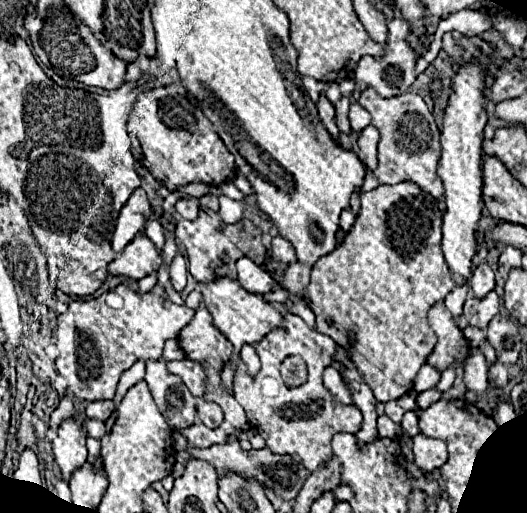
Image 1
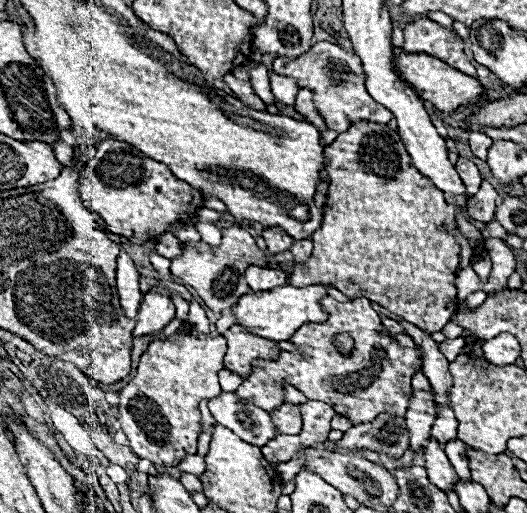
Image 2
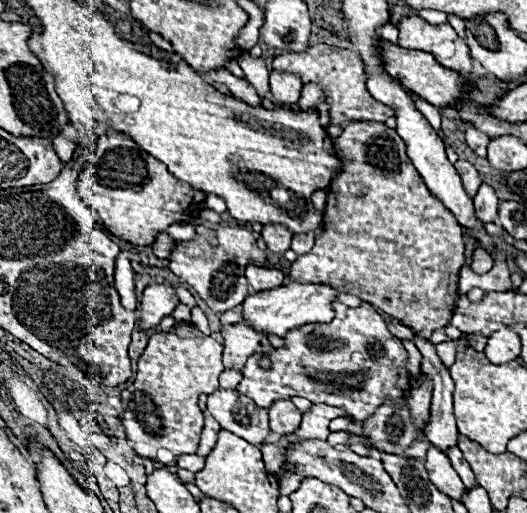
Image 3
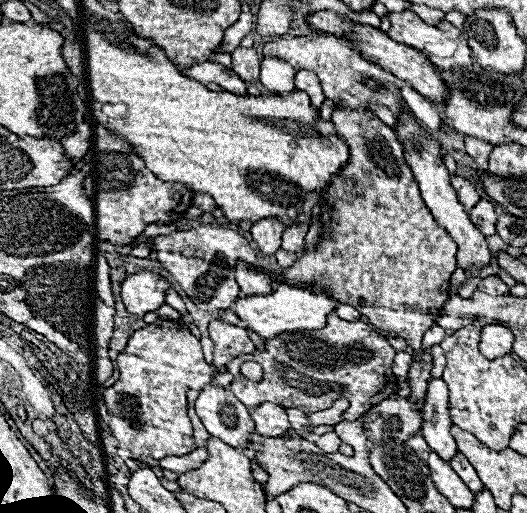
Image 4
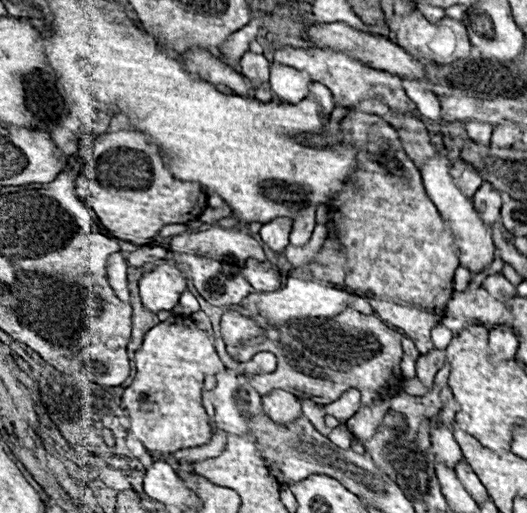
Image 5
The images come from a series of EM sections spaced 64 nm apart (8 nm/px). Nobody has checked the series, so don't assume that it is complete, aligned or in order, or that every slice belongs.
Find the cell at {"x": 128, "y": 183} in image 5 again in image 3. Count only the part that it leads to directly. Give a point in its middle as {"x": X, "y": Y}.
{"x": 136, "y": 196}

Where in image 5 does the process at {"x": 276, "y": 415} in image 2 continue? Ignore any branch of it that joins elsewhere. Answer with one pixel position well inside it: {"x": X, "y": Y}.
{"x": 282, "y": 406}

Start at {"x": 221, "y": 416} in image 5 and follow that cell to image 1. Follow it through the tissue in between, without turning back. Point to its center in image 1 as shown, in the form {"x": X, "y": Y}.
{"x": 168, "y": 392}

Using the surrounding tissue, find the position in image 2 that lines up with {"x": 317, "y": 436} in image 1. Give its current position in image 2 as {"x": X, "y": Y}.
{"x": 395, "y": 390}

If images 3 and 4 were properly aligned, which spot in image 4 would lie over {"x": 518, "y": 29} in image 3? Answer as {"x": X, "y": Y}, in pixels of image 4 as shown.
{"x": 522, "y": 31}

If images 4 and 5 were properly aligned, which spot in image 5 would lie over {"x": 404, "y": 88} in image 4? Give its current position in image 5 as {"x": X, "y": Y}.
{"x": 410, "y": 89}

